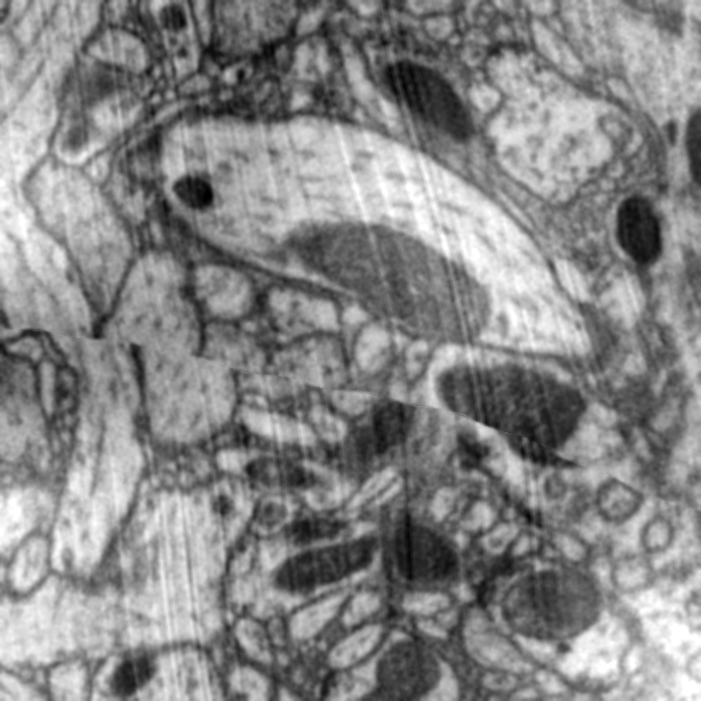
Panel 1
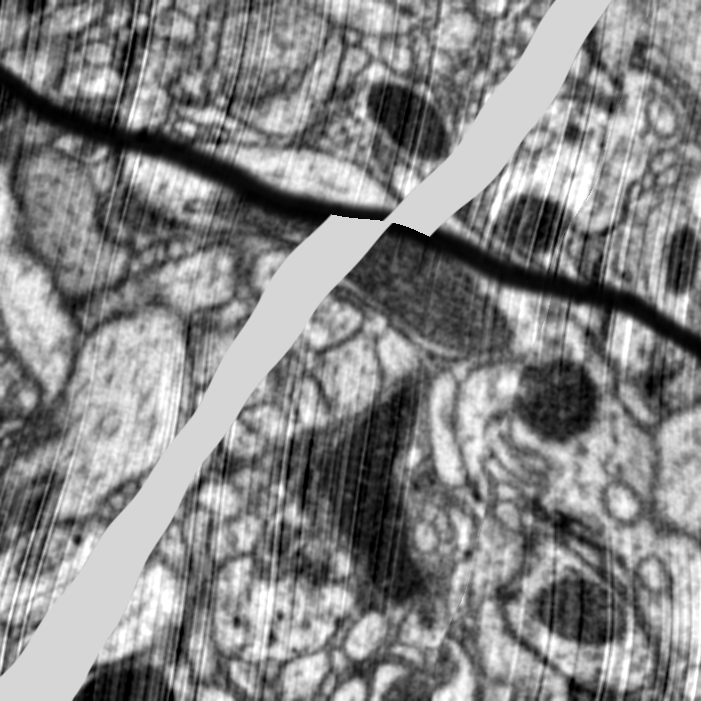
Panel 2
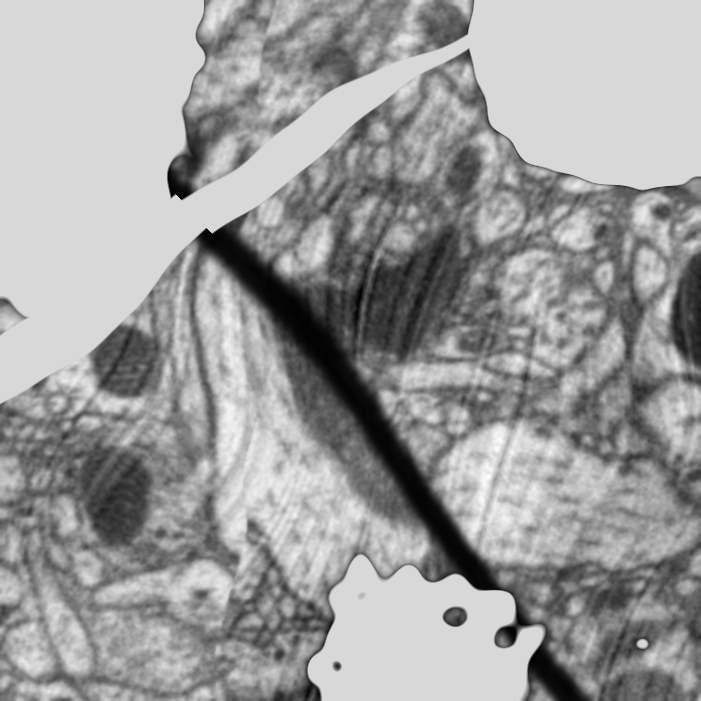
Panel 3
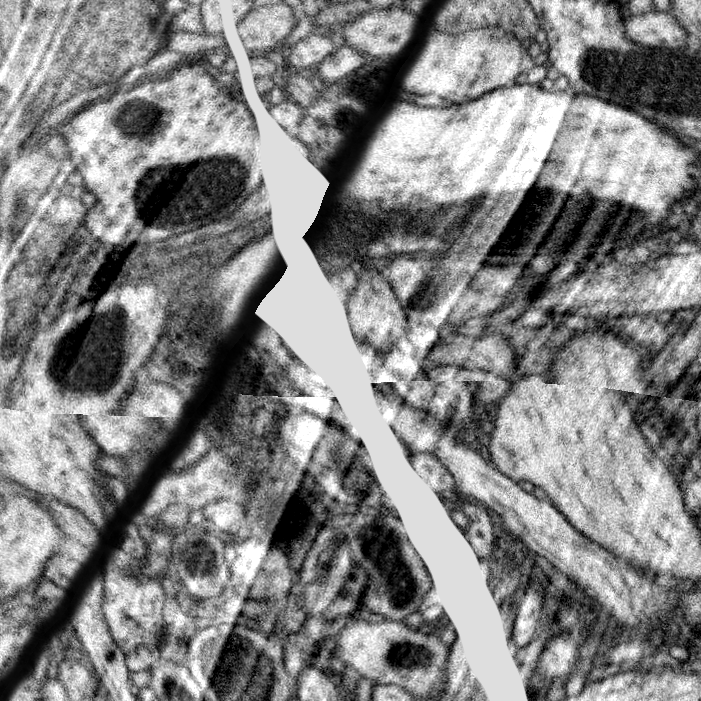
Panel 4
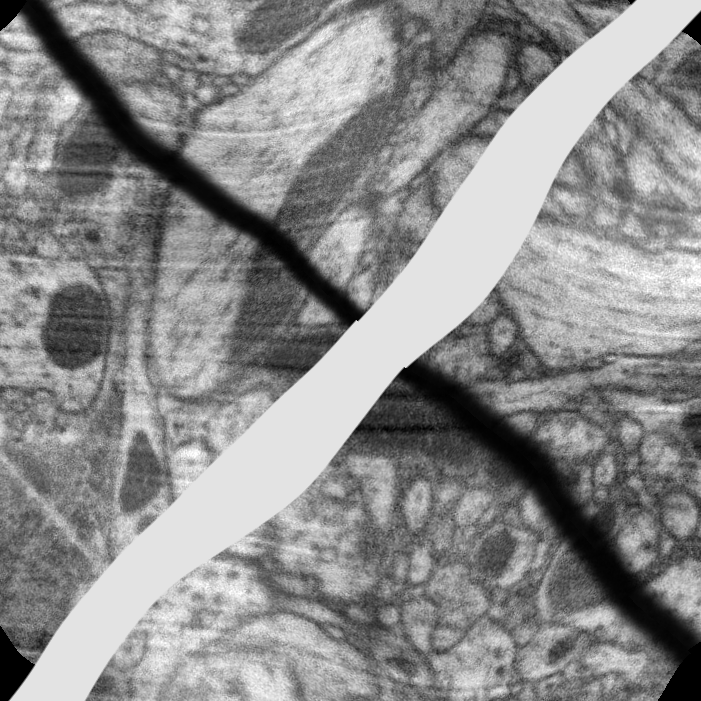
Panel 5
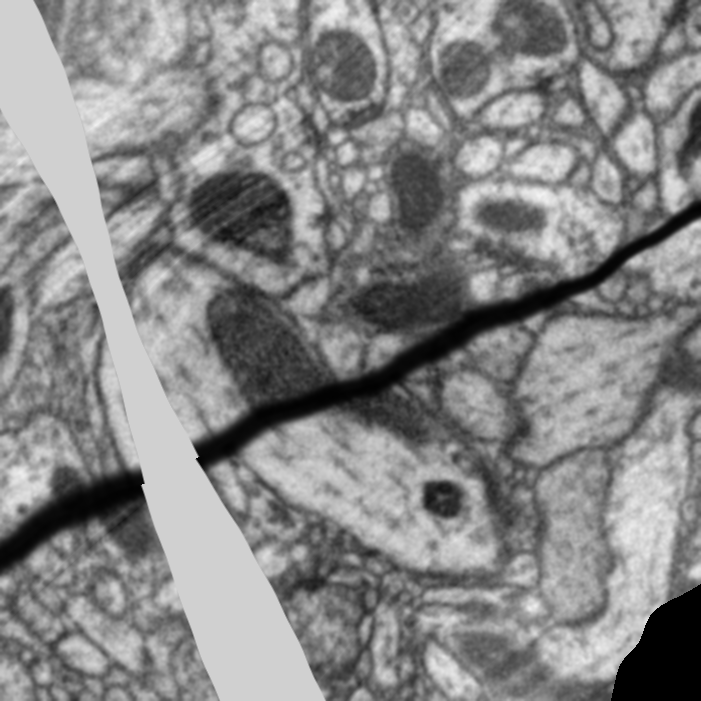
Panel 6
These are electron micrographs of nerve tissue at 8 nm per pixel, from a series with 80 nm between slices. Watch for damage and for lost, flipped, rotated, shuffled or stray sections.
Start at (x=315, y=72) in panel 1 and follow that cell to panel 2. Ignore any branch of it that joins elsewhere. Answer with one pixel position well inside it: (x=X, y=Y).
(x=355, y=60)

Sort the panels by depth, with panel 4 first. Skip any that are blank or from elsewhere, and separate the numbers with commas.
4, 5, 3, 2, 6, 1

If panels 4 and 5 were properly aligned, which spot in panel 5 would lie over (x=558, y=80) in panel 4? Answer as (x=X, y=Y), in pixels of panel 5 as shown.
(x=230, y=77)

